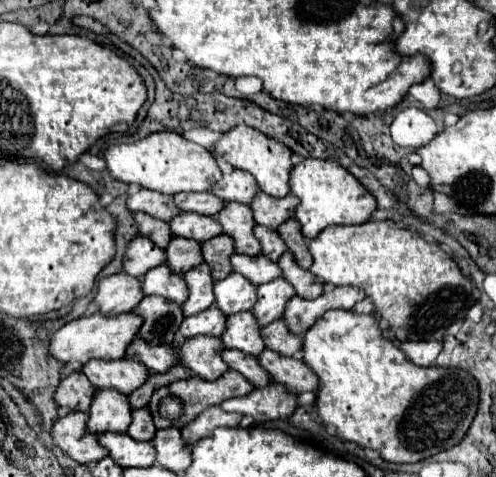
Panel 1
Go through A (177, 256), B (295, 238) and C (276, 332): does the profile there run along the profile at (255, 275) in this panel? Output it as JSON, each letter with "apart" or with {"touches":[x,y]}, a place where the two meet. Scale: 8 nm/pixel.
{"A":"apart","B":"apart","C":"apart"}

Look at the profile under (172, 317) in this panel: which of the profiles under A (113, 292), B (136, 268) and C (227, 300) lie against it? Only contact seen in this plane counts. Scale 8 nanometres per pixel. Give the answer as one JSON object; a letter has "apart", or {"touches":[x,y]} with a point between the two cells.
{"A":{"touches":[137,304]},"B":"apart","C":"apart"}

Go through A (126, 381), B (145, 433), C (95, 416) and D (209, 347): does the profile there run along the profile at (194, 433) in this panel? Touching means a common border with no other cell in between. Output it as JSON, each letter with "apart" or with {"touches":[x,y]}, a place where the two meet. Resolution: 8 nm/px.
{"A":"apart","B":"apart","C":"apart","D":"apart"}

